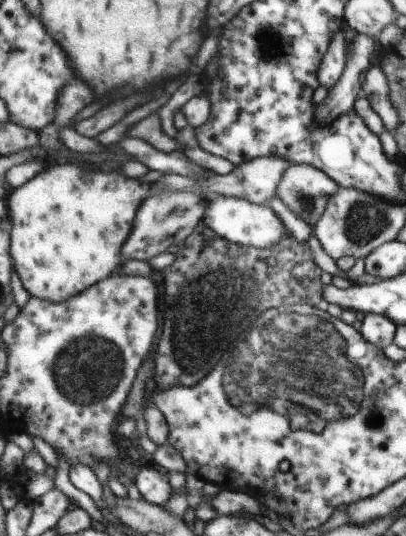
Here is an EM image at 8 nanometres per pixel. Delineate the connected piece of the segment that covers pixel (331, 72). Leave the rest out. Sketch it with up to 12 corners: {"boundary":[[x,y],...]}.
{"boundary":[[341,28],[317,71],[325,89],[337,86],[346,71],[347,40]]}

